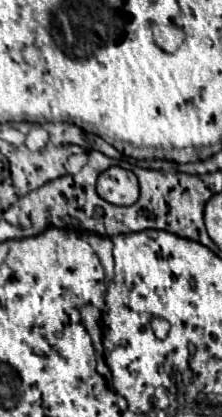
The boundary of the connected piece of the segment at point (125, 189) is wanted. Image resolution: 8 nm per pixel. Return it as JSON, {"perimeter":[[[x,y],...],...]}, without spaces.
{"perimeter":[[[111,166],[99,174],[97,194],[115,206],[131,206],[139,198],[137,176],[121,166]]]}

